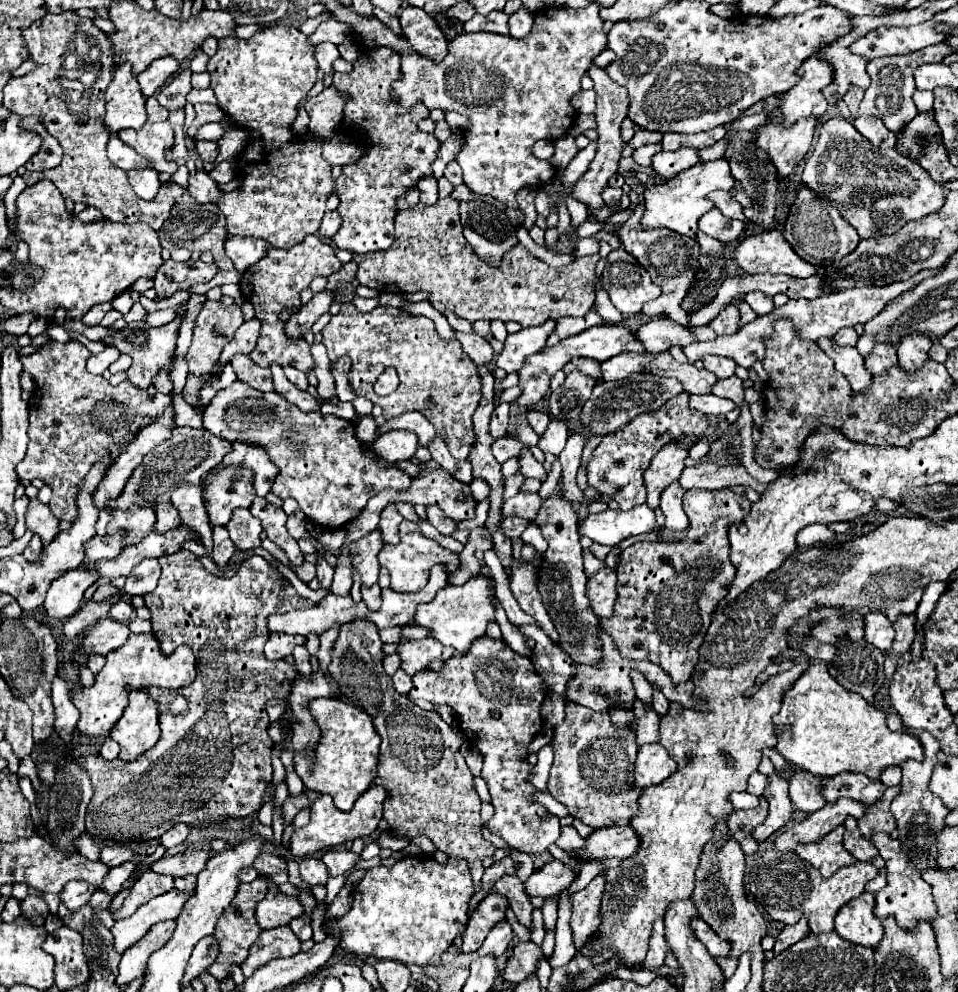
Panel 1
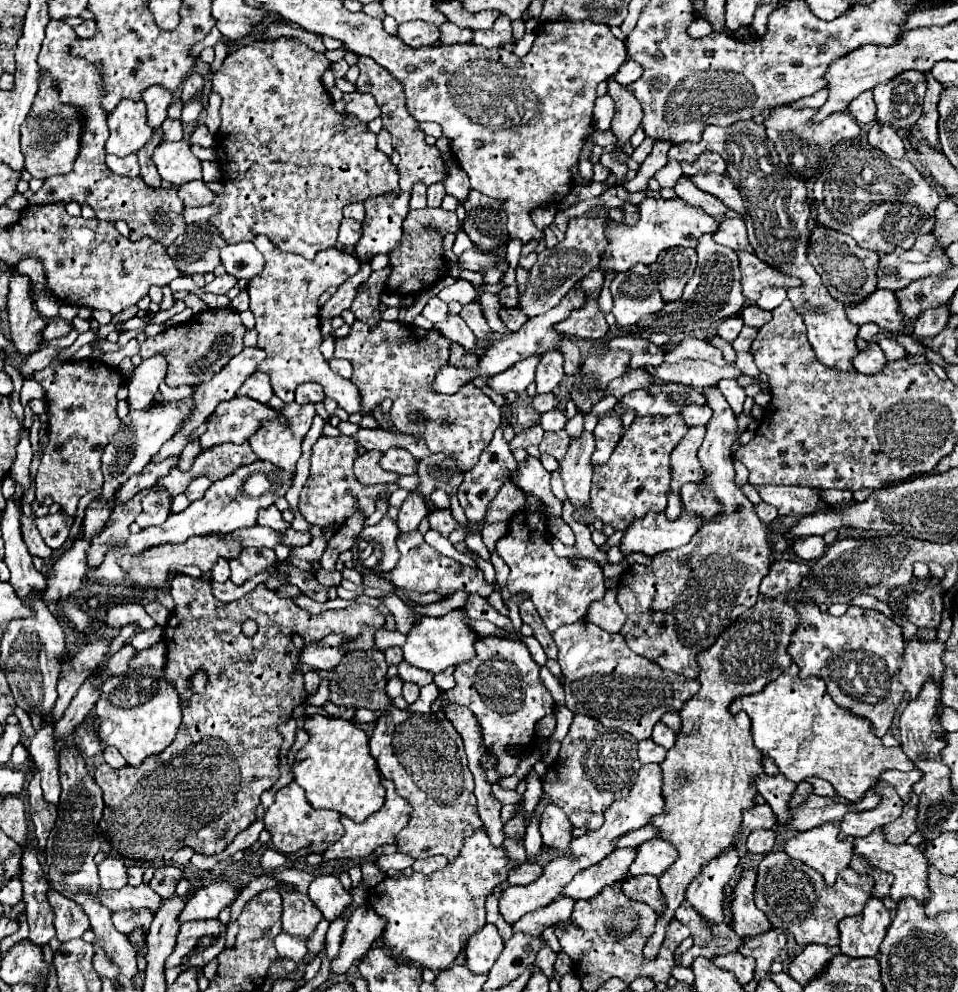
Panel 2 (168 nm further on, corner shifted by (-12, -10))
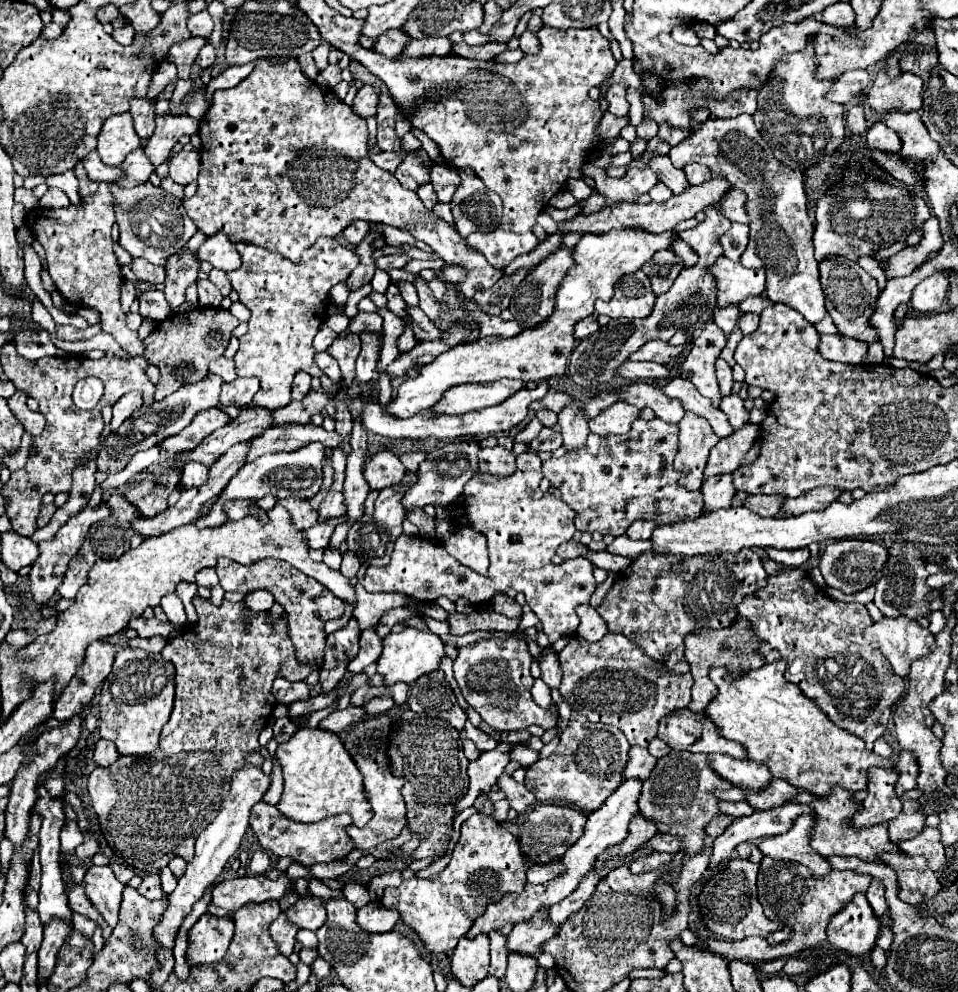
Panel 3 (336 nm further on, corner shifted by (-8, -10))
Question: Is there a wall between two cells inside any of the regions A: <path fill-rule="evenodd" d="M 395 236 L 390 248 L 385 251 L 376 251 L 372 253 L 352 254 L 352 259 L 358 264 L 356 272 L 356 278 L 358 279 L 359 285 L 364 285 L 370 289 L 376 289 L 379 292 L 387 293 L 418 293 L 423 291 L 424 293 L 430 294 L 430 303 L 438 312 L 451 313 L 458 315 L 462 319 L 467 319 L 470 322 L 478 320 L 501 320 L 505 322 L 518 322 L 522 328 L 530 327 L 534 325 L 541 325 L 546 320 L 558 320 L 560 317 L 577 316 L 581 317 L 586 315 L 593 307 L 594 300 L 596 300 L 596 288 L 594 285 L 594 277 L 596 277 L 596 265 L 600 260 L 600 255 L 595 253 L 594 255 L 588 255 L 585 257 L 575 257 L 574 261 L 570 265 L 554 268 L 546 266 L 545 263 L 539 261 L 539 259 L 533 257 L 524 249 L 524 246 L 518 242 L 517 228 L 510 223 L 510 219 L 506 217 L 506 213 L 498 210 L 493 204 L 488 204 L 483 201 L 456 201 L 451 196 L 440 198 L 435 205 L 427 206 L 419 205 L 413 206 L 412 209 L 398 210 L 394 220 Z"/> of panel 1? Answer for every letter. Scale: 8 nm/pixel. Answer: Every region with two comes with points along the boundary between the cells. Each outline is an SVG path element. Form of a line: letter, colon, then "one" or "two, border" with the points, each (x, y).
A: two, border (459, 202), (458, 211), (463, 237), (483, 262), (497, 266), (503, 256), (518, 242)

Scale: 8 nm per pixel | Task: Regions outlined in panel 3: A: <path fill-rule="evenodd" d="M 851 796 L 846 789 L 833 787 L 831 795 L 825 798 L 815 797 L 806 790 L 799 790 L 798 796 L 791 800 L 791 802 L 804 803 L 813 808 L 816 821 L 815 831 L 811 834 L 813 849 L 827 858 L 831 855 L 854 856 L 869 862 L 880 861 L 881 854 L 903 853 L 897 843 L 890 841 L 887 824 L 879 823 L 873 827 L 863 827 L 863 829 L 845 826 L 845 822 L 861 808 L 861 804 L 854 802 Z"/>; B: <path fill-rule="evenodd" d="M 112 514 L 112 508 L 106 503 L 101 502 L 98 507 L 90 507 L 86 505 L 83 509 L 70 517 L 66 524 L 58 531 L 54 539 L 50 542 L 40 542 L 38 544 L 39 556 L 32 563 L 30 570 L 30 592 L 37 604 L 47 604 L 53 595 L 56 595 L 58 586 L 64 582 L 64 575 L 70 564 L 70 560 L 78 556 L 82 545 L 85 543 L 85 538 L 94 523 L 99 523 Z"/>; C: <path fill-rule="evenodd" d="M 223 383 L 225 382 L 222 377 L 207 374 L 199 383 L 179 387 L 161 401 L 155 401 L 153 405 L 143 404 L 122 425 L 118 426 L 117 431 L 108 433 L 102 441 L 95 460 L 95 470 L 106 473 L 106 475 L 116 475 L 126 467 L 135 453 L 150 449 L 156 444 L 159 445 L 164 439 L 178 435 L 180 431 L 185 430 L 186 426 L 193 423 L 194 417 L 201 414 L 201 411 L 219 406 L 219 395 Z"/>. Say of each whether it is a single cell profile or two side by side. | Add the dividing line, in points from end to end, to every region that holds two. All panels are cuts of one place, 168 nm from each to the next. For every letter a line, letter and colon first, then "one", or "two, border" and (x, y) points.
A: one
B: one
C: one

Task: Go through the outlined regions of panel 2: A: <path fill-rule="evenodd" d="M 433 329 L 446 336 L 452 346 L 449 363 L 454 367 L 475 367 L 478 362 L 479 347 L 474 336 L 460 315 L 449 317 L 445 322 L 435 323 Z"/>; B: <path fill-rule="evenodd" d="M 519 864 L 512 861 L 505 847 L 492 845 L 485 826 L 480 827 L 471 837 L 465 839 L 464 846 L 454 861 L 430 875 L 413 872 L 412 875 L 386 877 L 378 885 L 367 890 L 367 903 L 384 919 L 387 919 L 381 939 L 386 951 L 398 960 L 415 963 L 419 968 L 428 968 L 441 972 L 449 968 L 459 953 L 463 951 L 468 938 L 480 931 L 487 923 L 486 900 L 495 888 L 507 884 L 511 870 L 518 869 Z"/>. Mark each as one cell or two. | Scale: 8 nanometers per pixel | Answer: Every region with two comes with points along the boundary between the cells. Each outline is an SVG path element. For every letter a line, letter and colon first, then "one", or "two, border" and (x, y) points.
A: two, border (452, 343), (454, 341), (457, 342), (466, 350), (476, 354)
B: one

